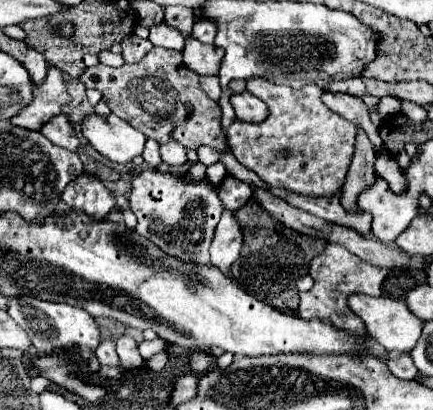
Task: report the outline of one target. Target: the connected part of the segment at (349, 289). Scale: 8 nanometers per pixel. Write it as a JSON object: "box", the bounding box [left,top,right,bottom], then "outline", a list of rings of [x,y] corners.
{"box":[299,244,387,332],"outline":[[[329,244],[319,256],[315,256],[315,260],[311,260],[309,274],[313,276],[315,286],[309,292],[299,294],[301,296],[299,316],[305,320],[311,320],[311,318],[331,320],[337,328],[343,328],[347,332],[365,332],[363,322],[353,312],[349,312],[347,296],[353,292],[381,296],[381,292],[383,292],[381,286],[383,286],[383,280],[387,278],[387,268],[371,266],[371,264],[363,262],[361,258],[357,258],[355,254],[347,252],[343,246]]]}

